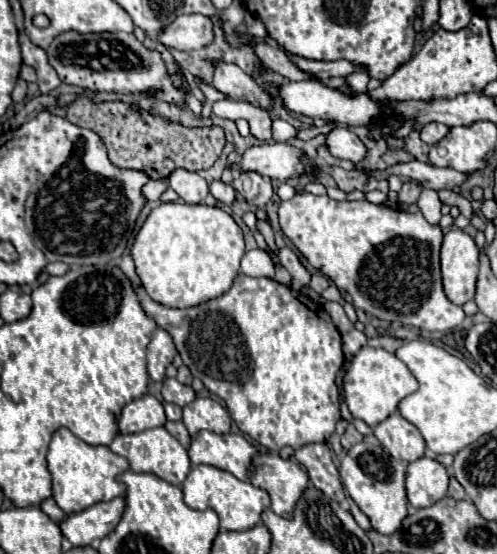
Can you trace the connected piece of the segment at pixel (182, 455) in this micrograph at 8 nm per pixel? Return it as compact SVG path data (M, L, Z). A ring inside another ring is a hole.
M154 427L146 429L142 433L134 435L118 435L112 443L110 449L130 461L130 469L136 473L154 473L156 477L172 483L172 485L182 485L192 463L188 459L188 451L166 431L166 427Z

